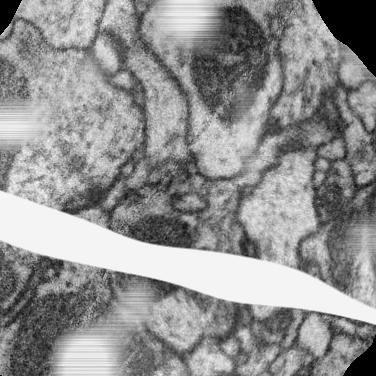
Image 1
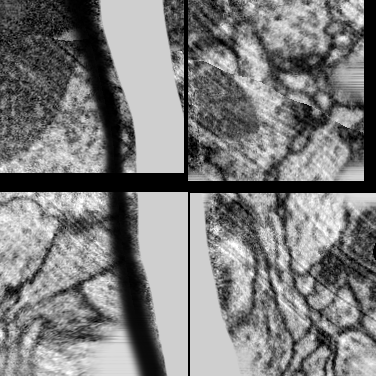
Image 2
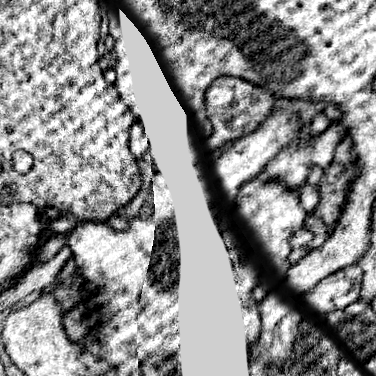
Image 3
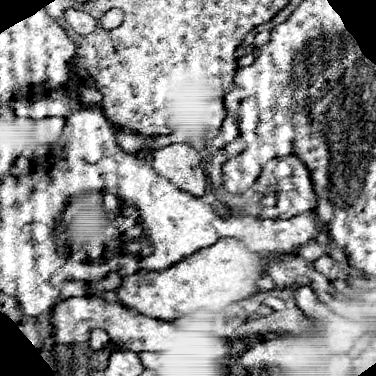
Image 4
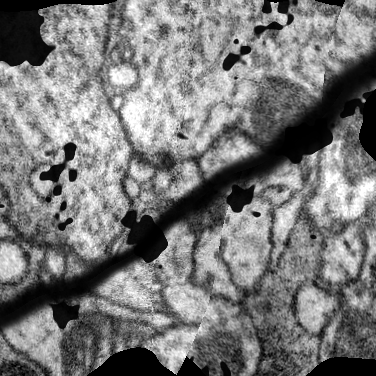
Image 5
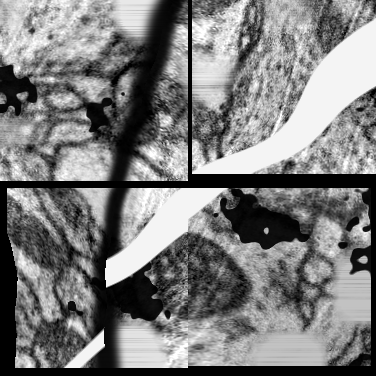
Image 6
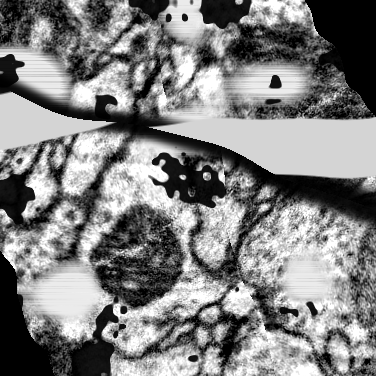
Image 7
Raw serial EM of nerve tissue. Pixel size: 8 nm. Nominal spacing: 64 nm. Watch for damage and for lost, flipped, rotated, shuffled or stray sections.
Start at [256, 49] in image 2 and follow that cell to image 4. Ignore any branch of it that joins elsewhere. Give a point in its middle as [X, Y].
[50, 226]

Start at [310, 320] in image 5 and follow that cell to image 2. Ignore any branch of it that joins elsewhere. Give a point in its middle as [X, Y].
[315, 366]

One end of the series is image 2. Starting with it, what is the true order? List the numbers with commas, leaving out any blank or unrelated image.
2, 1, 7, 6, 4, 3, 5

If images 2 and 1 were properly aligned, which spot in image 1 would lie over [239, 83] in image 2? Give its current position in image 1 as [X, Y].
[155, 308]

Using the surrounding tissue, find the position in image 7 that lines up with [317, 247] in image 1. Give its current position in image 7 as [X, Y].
[77, 66]

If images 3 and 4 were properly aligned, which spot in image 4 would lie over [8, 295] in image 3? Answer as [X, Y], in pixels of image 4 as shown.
[9, 96]

